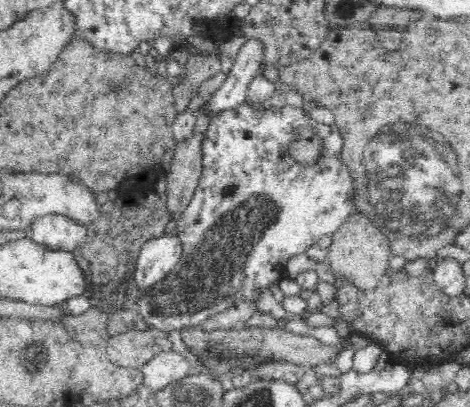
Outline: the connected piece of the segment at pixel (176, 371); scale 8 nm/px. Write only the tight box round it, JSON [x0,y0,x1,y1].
[142,348,189,390]

